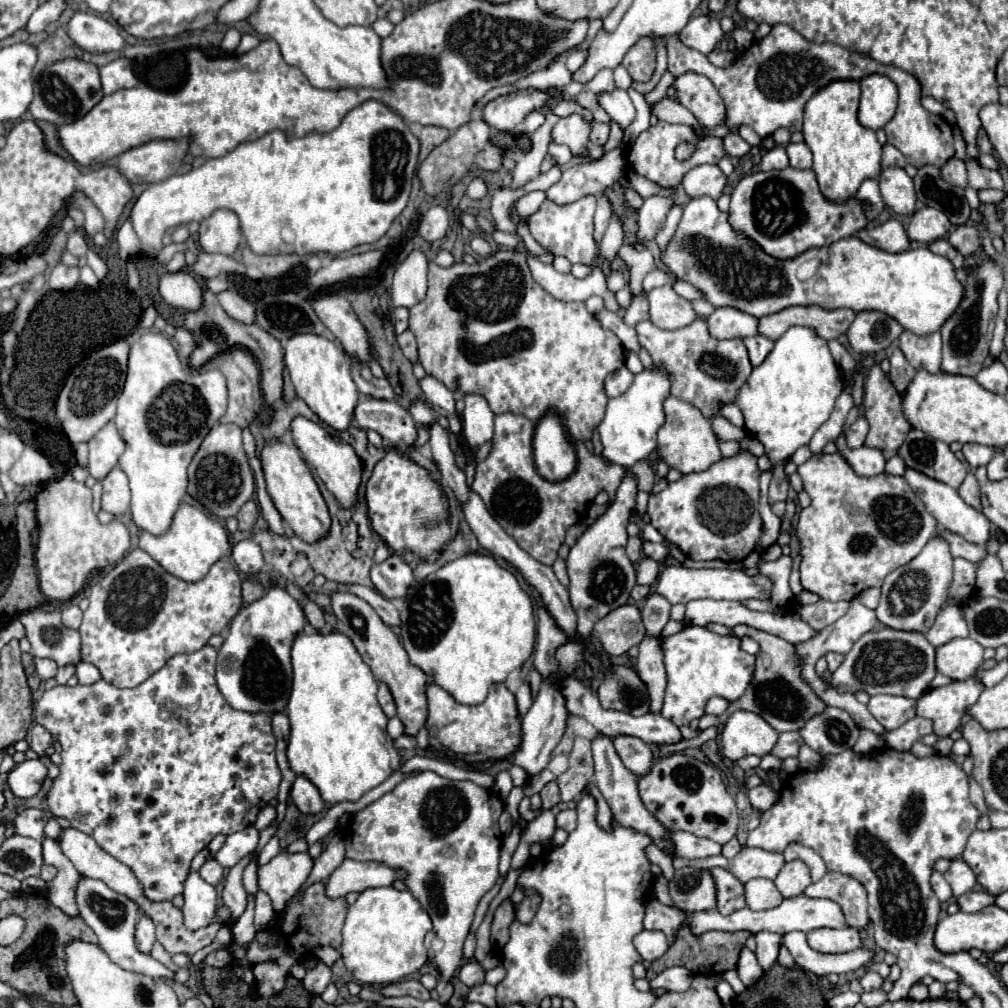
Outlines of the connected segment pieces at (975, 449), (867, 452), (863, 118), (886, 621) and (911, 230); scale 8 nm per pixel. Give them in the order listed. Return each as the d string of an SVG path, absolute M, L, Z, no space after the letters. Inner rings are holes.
M964 444L962 452L964 452L966 462L972 468L986 466L992 460L992 456L994 456L994 448L992 446L982 446L982 444Z
M844 434L838 438L838 450L852 464L856 474L860 474L860 476L876 476L876 474L884 472L886 458L880 450L866 448L866 446L862 446L858 450L848 450L848 446L844 442Z
M872 74L860 80L862 100L858 108L858 120L866 128L878 130L894 116L898 102L898 88L888 80L888 76Z
M936 536L924 546L924 550L912 562L896 568L884 578L882 598L876 608L878 622L894 630L926 634L944 604L944 596L948 596L950 582L952 582L952 556L948 550L948 542Z
M924 206L922 210L914 212L910 226L908 226L908 236L910 236L910 240L930 244L930 242L946 236L950 226L952 224L942 210Z

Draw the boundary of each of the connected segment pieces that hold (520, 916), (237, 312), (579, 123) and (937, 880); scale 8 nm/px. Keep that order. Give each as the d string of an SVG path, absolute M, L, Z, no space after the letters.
M526 888L524 890L524 900L520 904L514 904L516 920L520 920L522 924L530 924L534 914L536 914L538 904L540 904L540 894L532 892L532 888Z
M232 288L222 290L216 296L222 308L228 312L228 316L232 316L238 322L246 322L246 324L254 322L254 306L248 300L244 300L240 294L236 294Z
M572 114L566 118L560 118L558 124L552 128L552 142L566 144L574 156L578 156L582 150L588 150L592 158L600 158L604 154L604 148L594 146L588 138L590 124L582 120L582 116Z
M934 870L930 882L932 882L932 890L936 892L936 896L938 896L940 902L948 902L952 898L952 888L950 888L950 884L944 880L944 876L940 872Z

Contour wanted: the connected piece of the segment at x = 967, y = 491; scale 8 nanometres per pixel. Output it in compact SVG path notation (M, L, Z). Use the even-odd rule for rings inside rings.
M970 472L970 474L964 478L964 482L960 484L958 494L960 494L960 498L962 498L966 504L970 504L972 508L980 510L980 486L978 486L978 482L976 482L976 478L974 478L972 472Z

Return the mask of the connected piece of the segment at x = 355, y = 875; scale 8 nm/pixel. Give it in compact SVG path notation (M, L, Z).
M344 860L324 882L328 898L344 898L350 892L362 892L366 888L390 886L396 878L404 878L402 870L392 870L380 862Z

